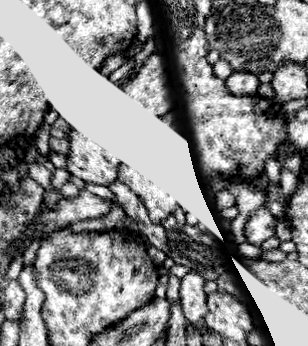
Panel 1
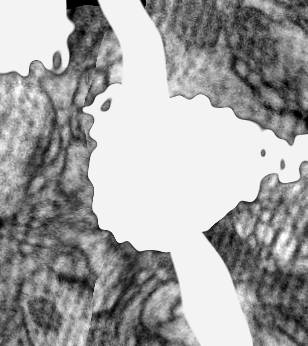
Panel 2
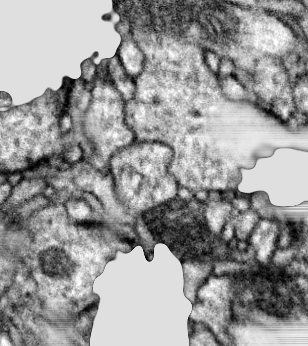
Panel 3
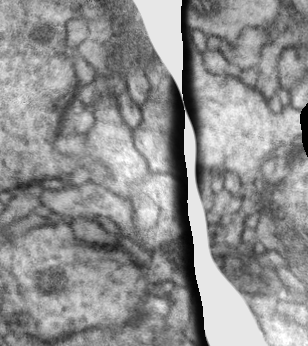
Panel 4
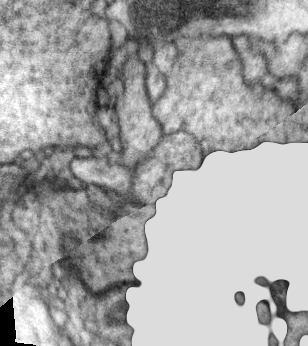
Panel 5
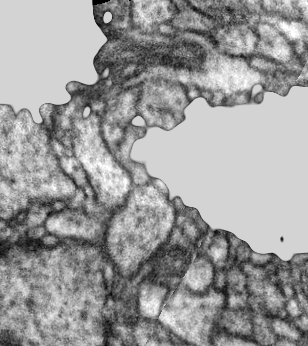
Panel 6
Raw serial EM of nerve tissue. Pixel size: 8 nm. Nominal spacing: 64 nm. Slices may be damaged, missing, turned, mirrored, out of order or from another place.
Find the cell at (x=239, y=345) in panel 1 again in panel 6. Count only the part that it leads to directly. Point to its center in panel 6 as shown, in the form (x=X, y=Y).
(x=193, y=317)

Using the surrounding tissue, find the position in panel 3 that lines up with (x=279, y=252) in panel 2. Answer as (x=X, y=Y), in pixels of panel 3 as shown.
(x=260, y=243)

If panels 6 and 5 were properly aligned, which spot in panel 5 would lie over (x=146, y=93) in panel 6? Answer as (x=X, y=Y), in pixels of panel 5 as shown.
(x=188, y=48)

